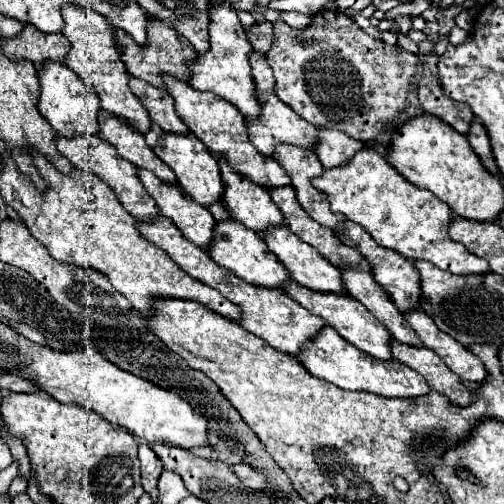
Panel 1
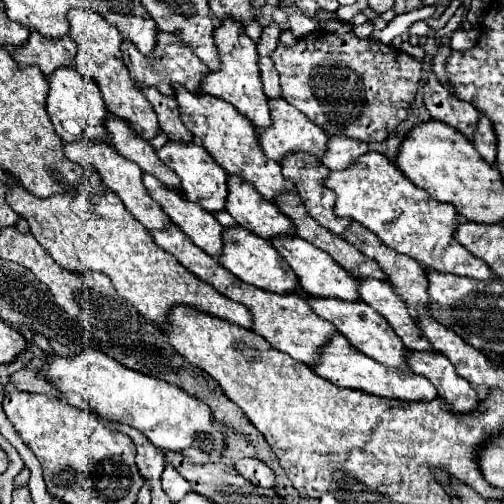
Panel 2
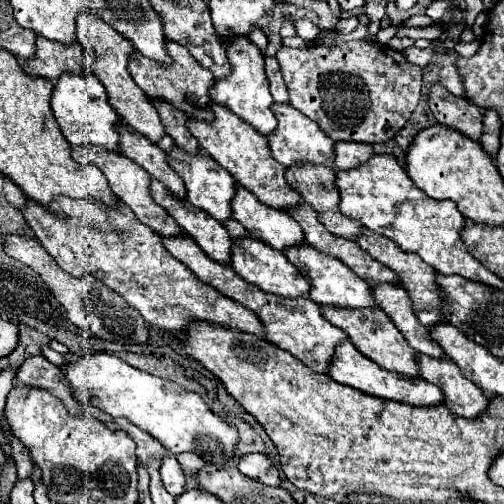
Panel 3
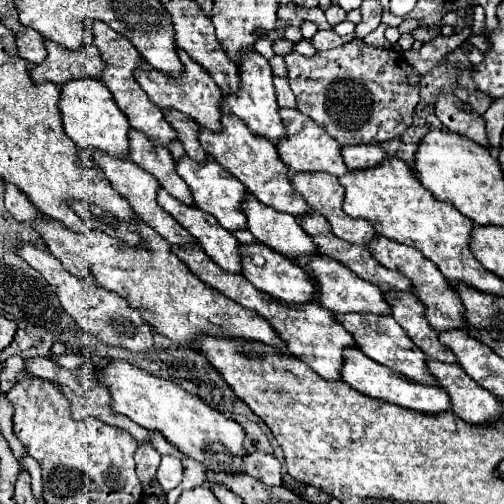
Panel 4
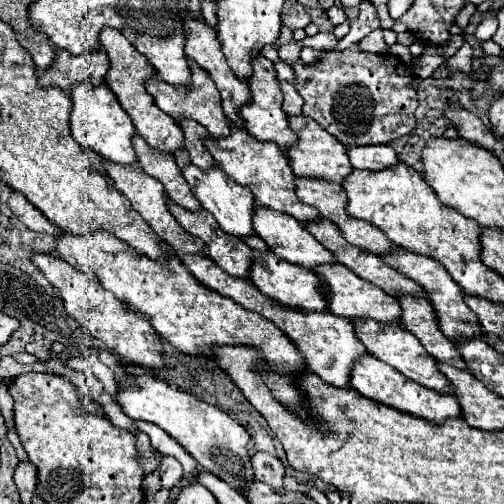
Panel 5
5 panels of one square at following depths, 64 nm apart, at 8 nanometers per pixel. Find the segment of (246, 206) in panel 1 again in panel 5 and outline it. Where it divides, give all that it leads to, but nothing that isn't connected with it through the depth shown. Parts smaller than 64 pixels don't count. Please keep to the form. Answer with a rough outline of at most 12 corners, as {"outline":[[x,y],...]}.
{"outline":[[256,206],[252,228],[276,256],[314,268],[336,258],[288,214]]}

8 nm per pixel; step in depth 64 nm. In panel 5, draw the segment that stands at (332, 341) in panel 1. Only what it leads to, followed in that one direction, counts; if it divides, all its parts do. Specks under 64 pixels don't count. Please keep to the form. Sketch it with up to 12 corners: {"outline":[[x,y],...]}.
{"outline":[[370,354],[350,380],[362,396],[442,424],[460,416],[452,394],[428,390]]}

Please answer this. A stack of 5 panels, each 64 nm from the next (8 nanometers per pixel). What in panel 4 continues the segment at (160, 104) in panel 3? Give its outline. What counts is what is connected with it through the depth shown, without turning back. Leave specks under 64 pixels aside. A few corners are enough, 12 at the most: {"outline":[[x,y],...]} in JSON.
{"outline":[[162,110],[186,154],[204,162],[198,124],[178,110]]}

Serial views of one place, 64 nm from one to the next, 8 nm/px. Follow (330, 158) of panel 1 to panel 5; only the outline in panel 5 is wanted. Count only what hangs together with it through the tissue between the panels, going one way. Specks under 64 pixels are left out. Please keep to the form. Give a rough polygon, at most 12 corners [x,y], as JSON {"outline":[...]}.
{"outline":[[392,146],[348,148],[352,168],[380,170],[398,164]]}

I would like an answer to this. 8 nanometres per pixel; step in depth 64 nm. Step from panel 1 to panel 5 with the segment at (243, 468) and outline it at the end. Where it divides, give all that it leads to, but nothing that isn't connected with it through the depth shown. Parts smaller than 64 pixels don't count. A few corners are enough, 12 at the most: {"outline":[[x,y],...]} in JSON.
{"outline":[[266,452],[250,456],[256,480],[282,488],[284,466]]}

